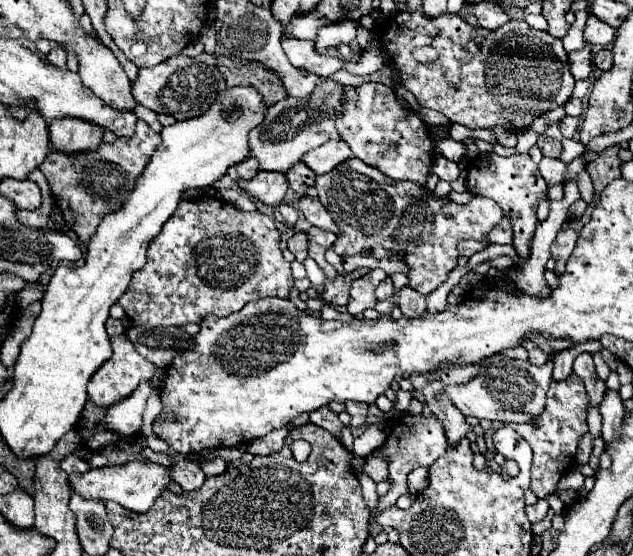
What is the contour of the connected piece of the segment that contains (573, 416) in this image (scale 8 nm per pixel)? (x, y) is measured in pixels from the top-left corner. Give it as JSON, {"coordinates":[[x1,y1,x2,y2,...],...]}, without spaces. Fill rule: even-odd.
{"coordinates":[[570,375,564,381,550,383,548,401,546,401,546,407,540,417,536,417,534,421,520,423,520,425,512,427,530,443,530,447,534,451,530,489,538,497,548,497,554,491,558,479,574,465,578,441,588,433,588,423,586,423,588,405,590,405,590,401,588,401,582,381,576,375]]}

